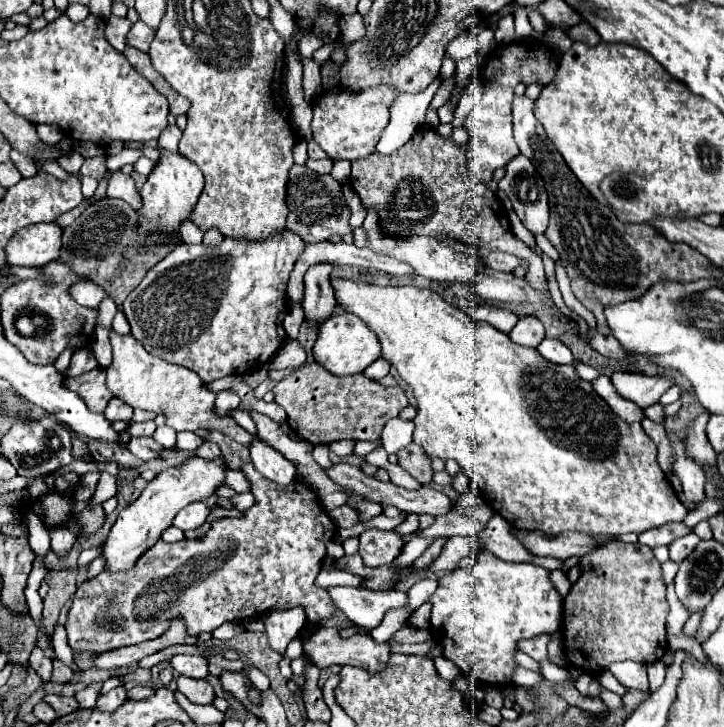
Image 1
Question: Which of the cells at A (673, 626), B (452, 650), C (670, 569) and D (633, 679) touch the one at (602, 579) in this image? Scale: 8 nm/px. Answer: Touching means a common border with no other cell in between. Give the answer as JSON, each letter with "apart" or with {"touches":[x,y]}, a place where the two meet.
{"A":{"touches":[668,610]},"B":{"touches":[561,614]},"C":{"touches":[662,576]},"D":{"touches":[626,660]}}

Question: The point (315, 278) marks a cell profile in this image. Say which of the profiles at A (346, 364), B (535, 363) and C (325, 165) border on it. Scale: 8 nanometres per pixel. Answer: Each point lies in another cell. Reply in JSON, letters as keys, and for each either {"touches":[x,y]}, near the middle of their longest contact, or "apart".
{"A":{"touches":[326,320]},"B":{"touches":[333,290]},"C":"apart"}

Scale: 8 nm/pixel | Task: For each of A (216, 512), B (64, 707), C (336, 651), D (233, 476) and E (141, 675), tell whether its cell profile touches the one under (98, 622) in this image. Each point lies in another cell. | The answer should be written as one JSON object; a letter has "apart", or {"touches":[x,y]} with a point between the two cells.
{"A":{"touches":[226,516]},"B":"apart","C":{"touches":[316,630]},"D":{"touches":[247,479]},"E":"apart"}

